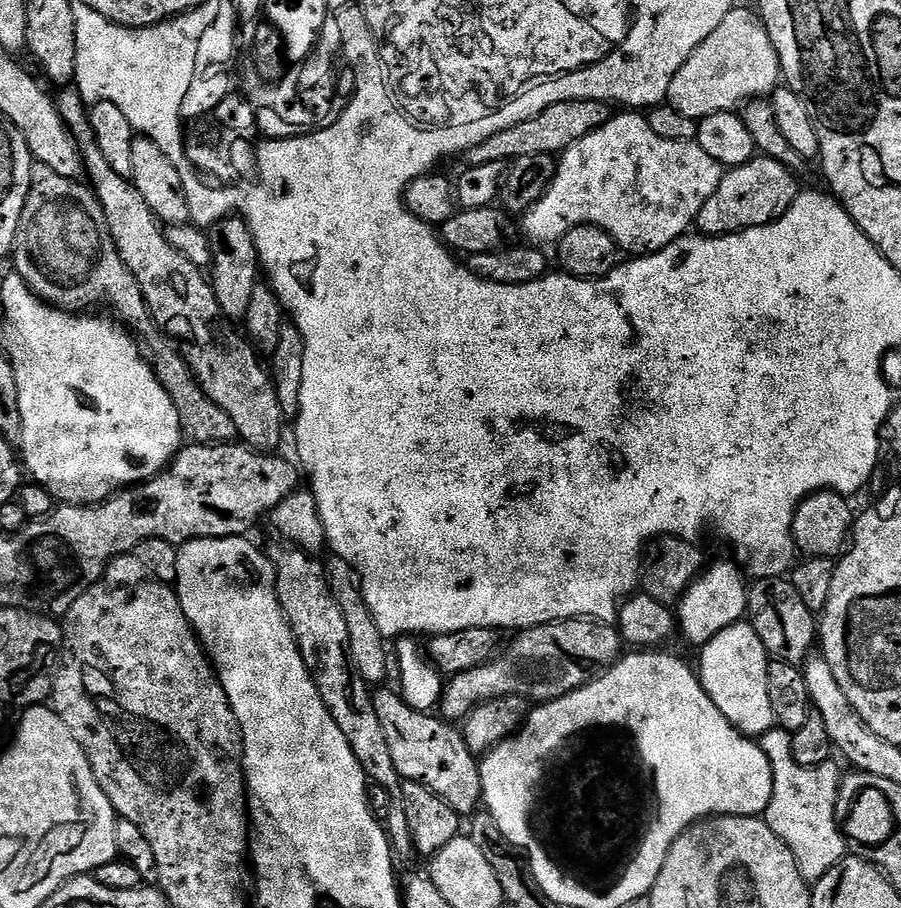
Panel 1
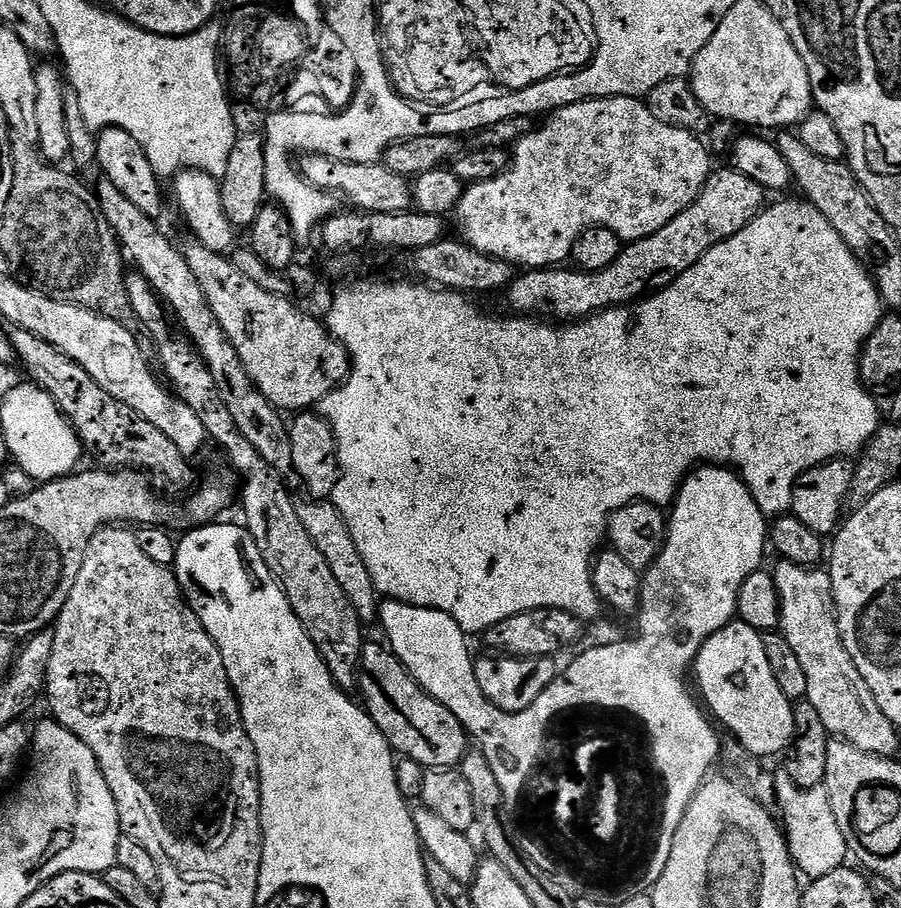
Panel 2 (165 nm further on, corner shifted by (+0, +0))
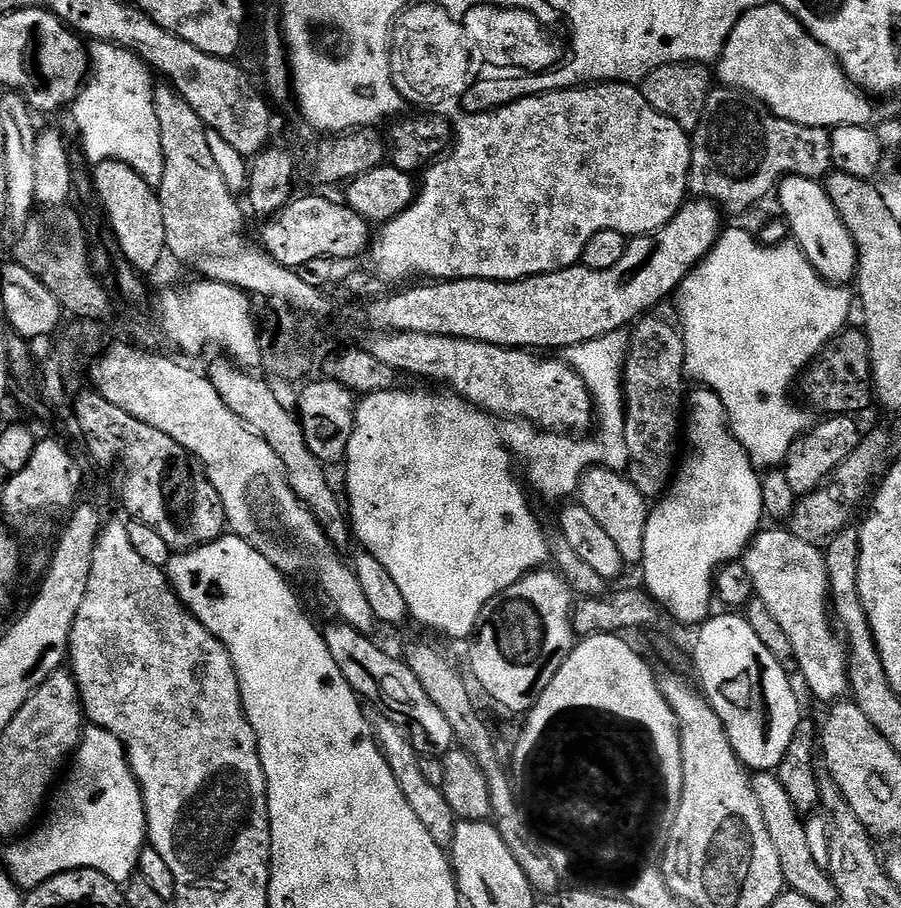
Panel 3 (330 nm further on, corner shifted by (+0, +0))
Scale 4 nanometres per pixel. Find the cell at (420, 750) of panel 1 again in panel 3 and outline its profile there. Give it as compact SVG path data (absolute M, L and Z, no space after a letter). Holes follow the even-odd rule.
M336 622L333 628L323 629L324 641L330 650L330 658L338 662L338 670L342 670L342 678L350 682L350 686L360 697L361 701L372 703L371 707L382 713L394 726L398 726L404 735L412 741L417 752L431 754L433 757L443 757L445 752L452 751L454 741L450 722L430 702L426 690L422 690L422 682L410 674L410 670L404 665L403 659L391 656L383 652L378 645L365 633L354 630L349 624Z

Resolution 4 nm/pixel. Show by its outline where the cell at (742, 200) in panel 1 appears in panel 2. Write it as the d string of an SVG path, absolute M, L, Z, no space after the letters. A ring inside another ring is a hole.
M731 166L717 167L688 209L678 214L678 218L666 222L658 234L625 243L616 261L606 266L606 270L567 272L567 267L553 266L517 275L506 288L508 304L512 307L509 309L516 314L535 314L552 322L579 322L585 316L603 312L605 308L631 305L668 287L711 248L718 246L718 242L726 242L726 238L738 234L738 230L764 211L764 196L766 190L754 182L754 178L746 178L746 174Z

